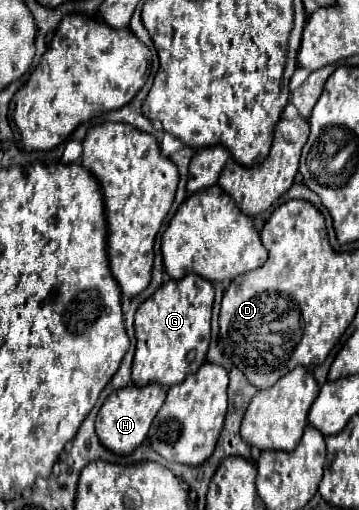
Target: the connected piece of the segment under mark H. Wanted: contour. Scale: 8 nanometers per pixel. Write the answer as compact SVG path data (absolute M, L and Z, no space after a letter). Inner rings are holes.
M154 382L148 386L124 386L124 388L114 390L106 398L106 402L102 404L96 416L96 434L102 446L112 450L114 454L124 454L124 456L130 454L146 438L156 412L164 404L164 398L166 398L166 390Z

